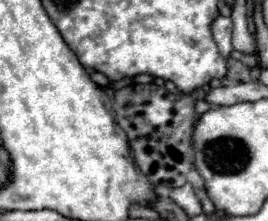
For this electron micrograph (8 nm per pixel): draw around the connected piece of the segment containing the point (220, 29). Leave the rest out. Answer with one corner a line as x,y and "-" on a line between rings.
218,16
212,24
212,34
214,34
214,40
218,44
220,54
224,58
228,58
230,52
232,52
232,20

